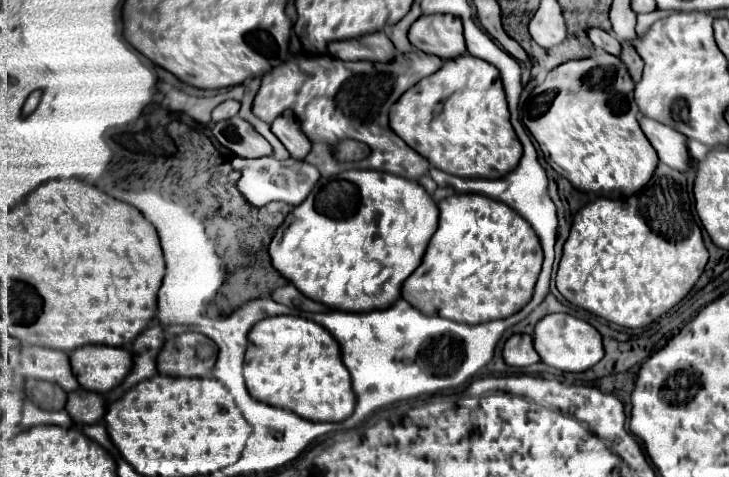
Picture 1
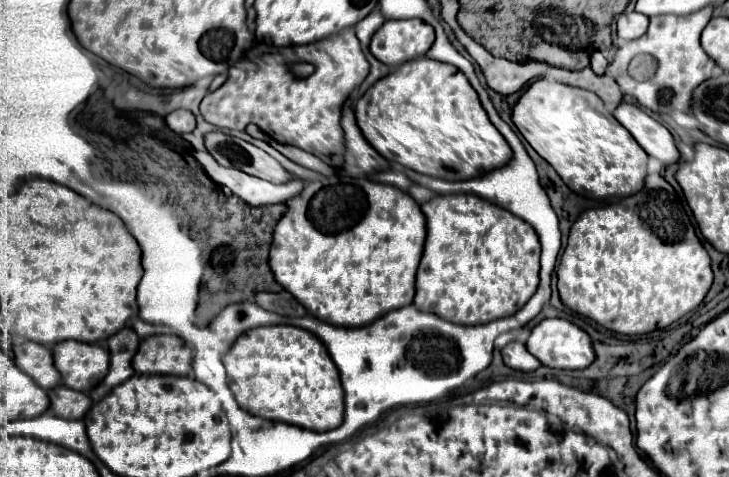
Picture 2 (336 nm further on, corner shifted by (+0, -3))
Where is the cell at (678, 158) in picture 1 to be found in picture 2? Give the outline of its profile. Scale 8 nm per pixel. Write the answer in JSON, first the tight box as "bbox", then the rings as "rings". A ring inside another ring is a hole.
{"bbox":[613,103,679,165],"rings":[[[621,103],[613,111],[613,115],[635,137],[635,141],[643,147],[647,155],[659,159],[665,165],[673,165],[679,161],[679,151],[669,129],[647,115],[641,107],[633,103]]]}

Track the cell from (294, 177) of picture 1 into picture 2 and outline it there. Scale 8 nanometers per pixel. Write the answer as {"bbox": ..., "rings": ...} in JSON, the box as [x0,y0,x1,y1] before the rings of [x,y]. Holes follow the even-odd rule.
{"bbox":[193,151,303,205],"rings":[[[195,151],[193,155],[197,163],[205,169],[205,173],[219,183],[221,187],[227,187],[237,195],[239,199],[245,199],[251,205],[267,205],[267,203],[283,203],[291,195],[297,195],[303,189],[301,179],[293,179],[285,185],[273,185],[263,179],[251,177],[239,169],[227,169],[219,165],[207,151]]]}

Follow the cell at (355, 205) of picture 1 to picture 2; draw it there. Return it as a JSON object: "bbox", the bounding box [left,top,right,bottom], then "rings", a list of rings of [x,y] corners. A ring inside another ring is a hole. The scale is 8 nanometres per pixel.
{"bbox":[269,175,427,327],"rings":[[[335,175],[335,177],[325,177],[321,181],[305,183],[305,187],[299,195],[287,199],[287,213],[283,215],[283,219],[275,227],[271,253],[269,253],[269,265],[271,265],[271,271],[277,279],[277,283],[283,285],[291,295],[295,295],[295,299],[299,299],[299,303],[305,309],[309,309],[317,319],[323,319],[325,323],[345,325],[345,327],[363,327],[363,325],[379,319],[379,315],[385,315],[387,311],[393,311],[393,309],[399,309],[399,307],[405,307],[413,301],[413,297],[415,297],[415,273],[417,273],[417,267],[419,267],[419,261],[421,261],[425,235],[427,235],[425,215],[421,213],[417,201],[407,191],[401,191],[393,185],[369,181],[367,177]]]}

